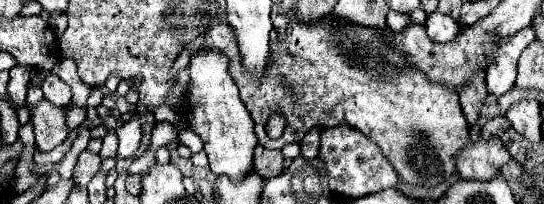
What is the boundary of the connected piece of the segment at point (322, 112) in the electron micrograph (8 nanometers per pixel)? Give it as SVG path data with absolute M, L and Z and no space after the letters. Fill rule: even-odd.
M326 16L316 24L292 22L286 30L286 38L282 42L276 40L274 44L270 44L272 62L264 80L256 80L254 76L248 76L246 70L242 68L234 32L232 28L228 28L224 20L206 18L206 26L196 34L204 34L206 48L218 48L228 56L230 60L228 70L240 88L240 98L256 124L254 132L264 148L282 150L290 142L300 142L312 128L348 124L352 128L358 128L366 138L370 138L382 148L384 156L390 160L400 180L408 184L432 188L448 180L456 172L456 156L460 154L460 150L464 150L470 144L470 126L462 114L456 92L452 92L442 84L432 84L422 72L416 72L412 66L408 66L404 56L394 52L392 46L384 40L382 32L378 32L376 28L360 28L358 24L348 24L348 22L340 24L330 16ZM280 78L286 78L286 82L294 90L294 96L288 96L288 92L280 84ZM272 114L282 114L286 118L284 134L278 140L272 140L266 134L266 124Z

